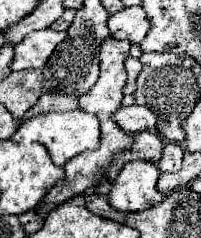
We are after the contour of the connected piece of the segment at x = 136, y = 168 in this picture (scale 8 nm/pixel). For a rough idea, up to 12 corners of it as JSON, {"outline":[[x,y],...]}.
{"outline":[[128,162],[112,182],[108,202],[142,212],[164,200],[158,168]]}

